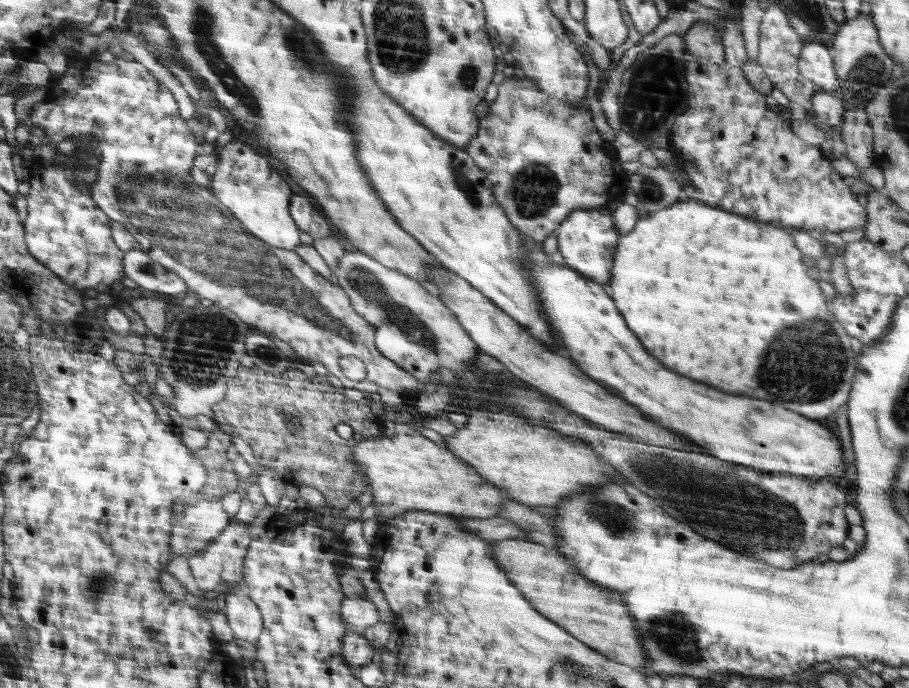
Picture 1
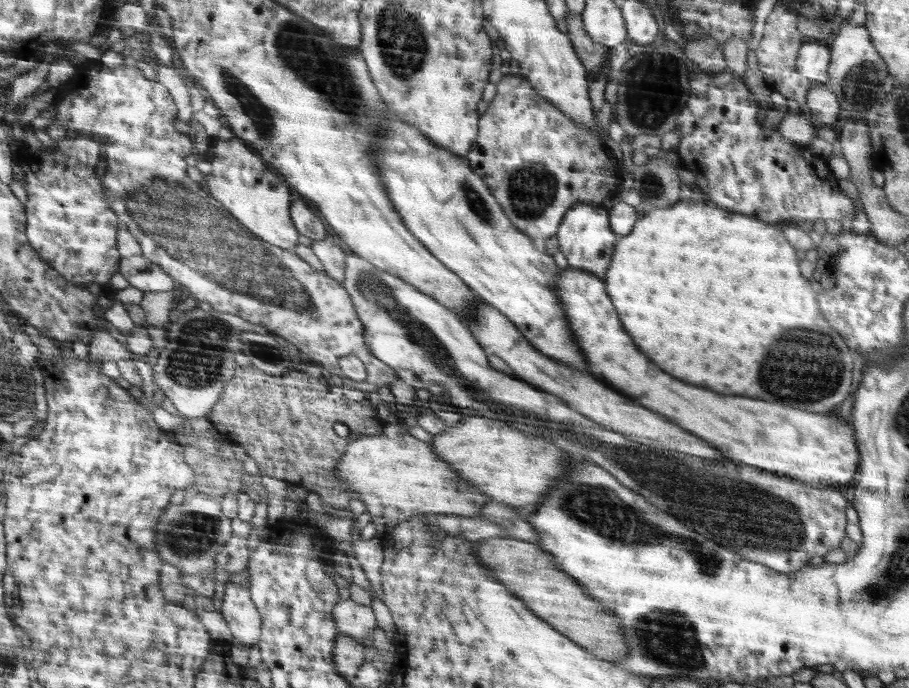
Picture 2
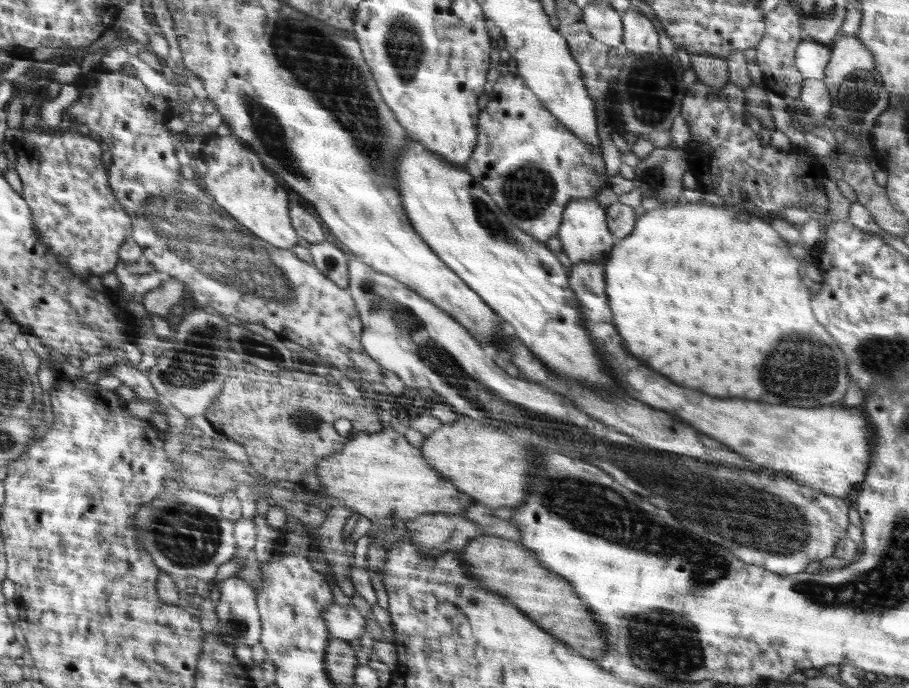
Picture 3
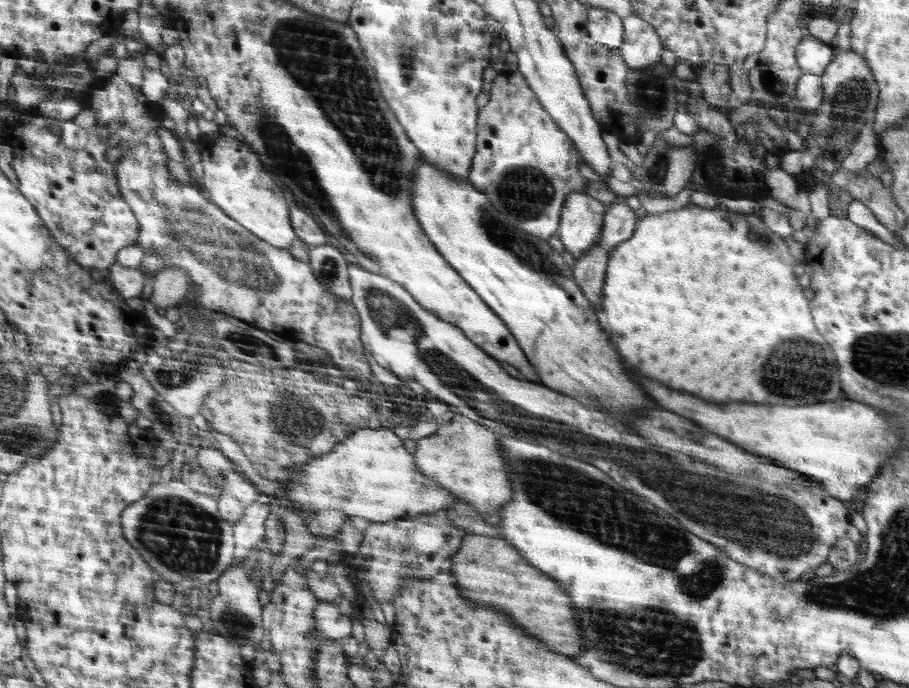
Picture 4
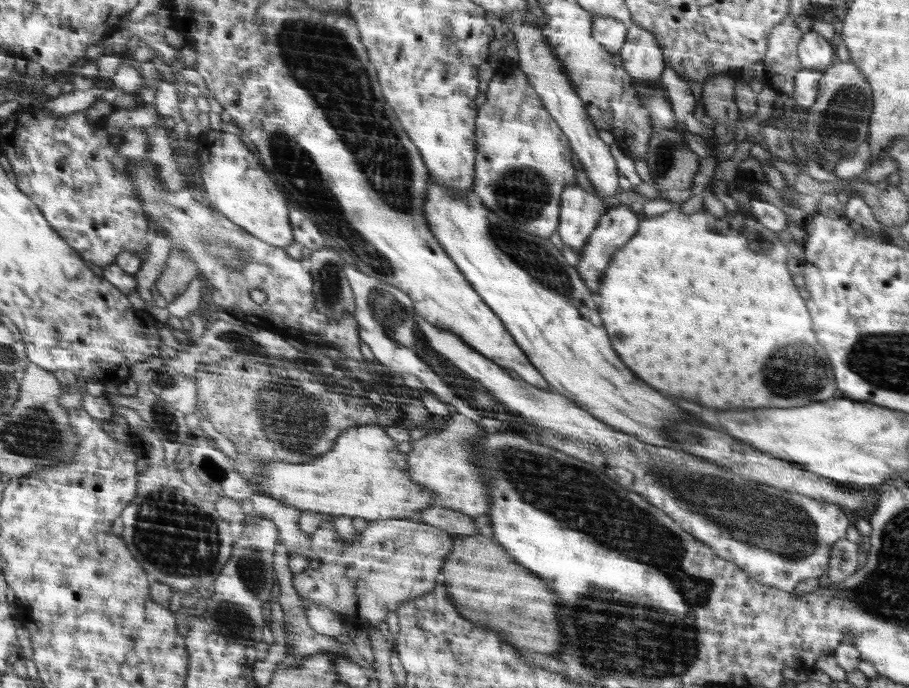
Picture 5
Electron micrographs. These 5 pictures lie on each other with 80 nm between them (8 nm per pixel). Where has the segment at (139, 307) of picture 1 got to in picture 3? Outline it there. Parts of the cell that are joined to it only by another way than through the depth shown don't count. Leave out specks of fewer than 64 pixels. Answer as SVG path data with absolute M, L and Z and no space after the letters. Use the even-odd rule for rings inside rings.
M170 277L160 287L145 293L141 303L150 315L167 319L172 307L179 304L185 288L186 286L182 281Z

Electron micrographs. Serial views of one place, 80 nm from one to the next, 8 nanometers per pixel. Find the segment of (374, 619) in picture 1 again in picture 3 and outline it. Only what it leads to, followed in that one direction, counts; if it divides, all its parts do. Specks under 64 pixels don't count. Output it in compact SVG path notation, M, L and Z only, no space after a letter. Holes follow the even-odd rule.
M334 603L321 616L324 616L328 625L329 636L351 641L360 638L365 632L366 619L351 605L349 609Z

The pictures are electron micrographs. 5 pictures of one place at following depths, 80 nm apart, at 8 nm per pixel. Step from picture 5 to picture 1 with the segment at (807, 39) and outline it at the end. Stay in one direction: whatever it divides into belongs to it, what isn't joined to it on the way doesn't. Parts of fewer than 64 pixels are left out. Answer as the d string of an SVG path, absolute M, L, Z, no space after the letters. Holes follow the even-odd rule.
M813 39L806 41L798 57L797 67L802 78L811 82L816 90L836 94L839 82L827 44Z

